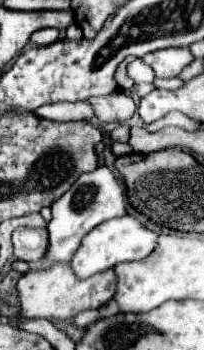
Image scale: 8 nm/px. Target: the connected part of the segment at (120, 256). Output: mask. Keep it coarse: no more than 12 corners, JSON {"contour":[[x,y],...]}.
{"contour":[[133,215],[83,237],[71,259],[79,279],[147,257],[157,233]]}

